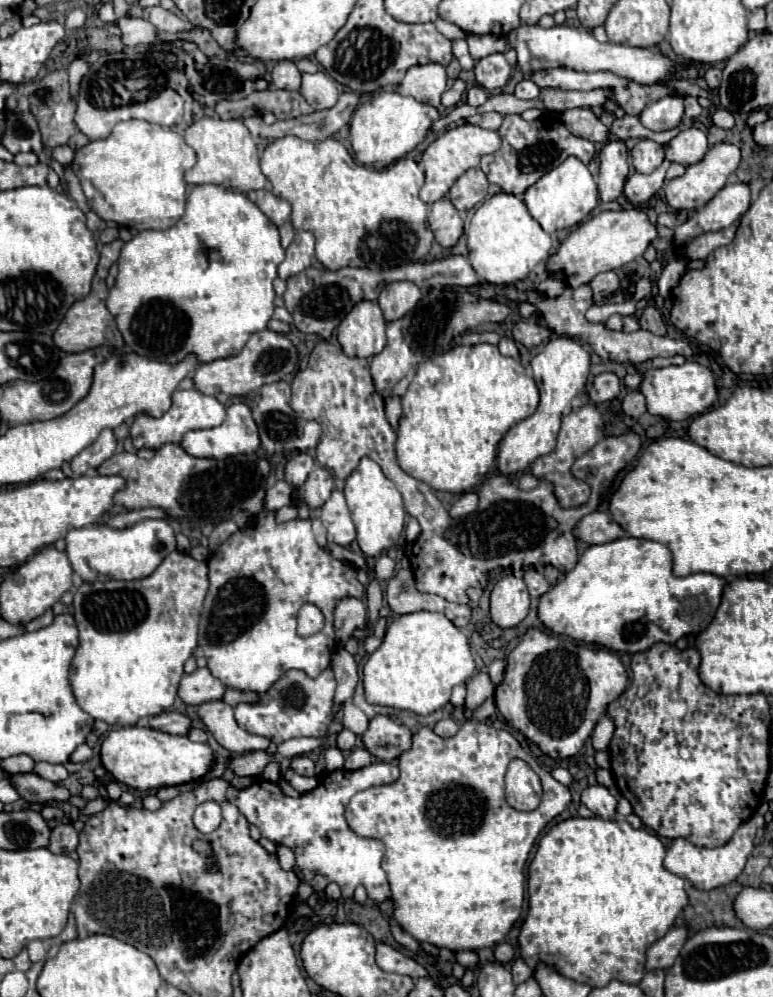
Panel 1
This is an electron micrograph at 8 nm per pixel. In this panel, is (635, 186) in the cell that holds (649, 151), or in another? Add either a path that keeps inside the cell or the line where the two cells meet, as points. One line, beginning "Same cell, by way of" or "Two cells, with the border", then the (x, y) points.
Two cells, with the border (633, 171), (637, 171), (641, 174), (650, 174), (651, 172), (653, 172), (653, 170), (656, 170), (664, 162), (665, 159)

